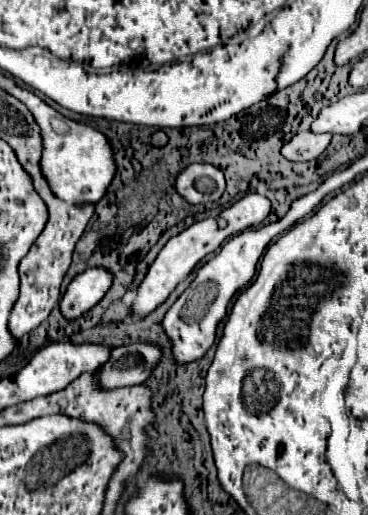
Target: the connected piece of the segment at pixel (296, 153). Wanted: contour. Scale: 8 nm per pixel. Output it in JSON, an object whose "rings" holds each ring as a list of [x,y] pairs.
{"rings":[[[299,132],[295,134],[281,150],[281,154],[291,162],[317,160],[323,150],[329,146],[333,134],[315,134],[315,132]]]}

